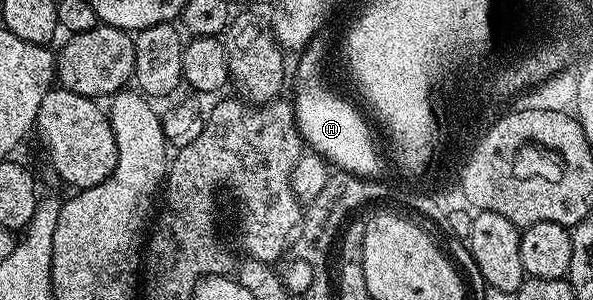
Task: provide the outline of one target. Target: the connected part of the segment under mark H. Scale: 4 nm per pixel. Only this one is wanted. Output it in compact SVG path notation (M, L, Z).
M330 28L320 29L300 52L293 81L293 118L302 142L340 172L366 179L378 178L385 163L375 143L370 125L362 113L347 99L333 91L325 75L325 61L333 35Z

